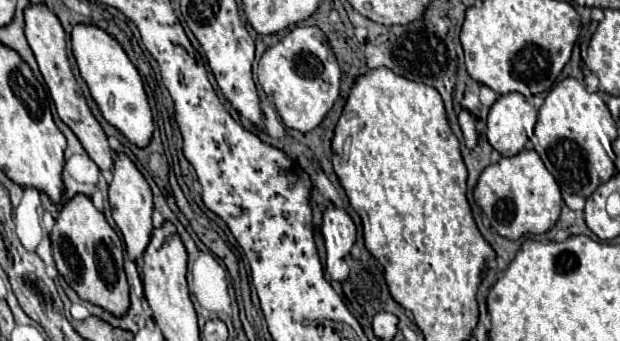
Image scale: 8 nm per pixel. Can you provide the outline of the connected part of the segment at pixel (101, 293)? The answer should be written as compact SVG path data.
M76 193L66 201L56 217L50 233L52 255L60 275L72 285L80 299L96 303L114 315L122 315L128 305L128 283L122 267L122 241L108 225L104 213L94 207L92 199L84 193Z

